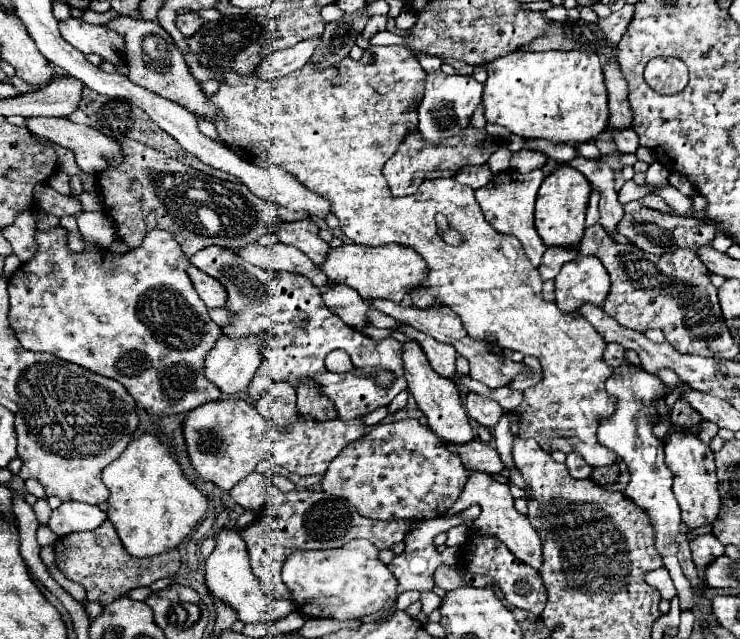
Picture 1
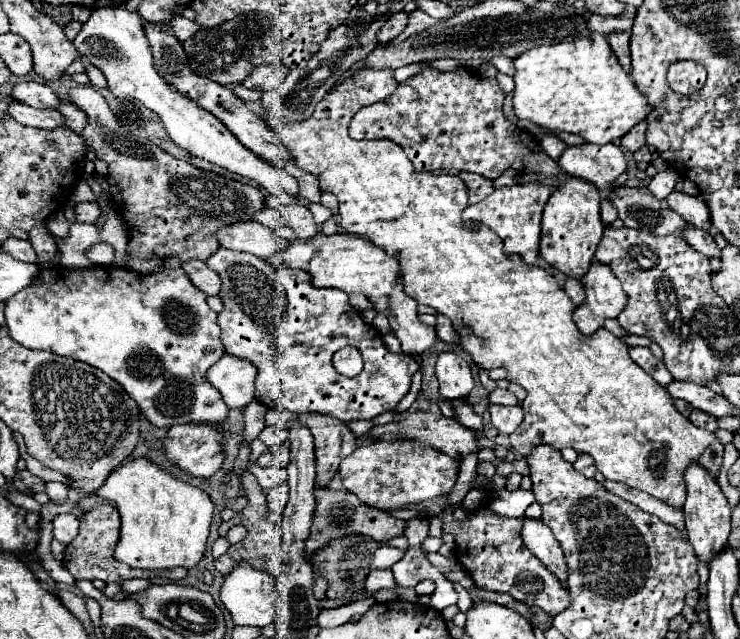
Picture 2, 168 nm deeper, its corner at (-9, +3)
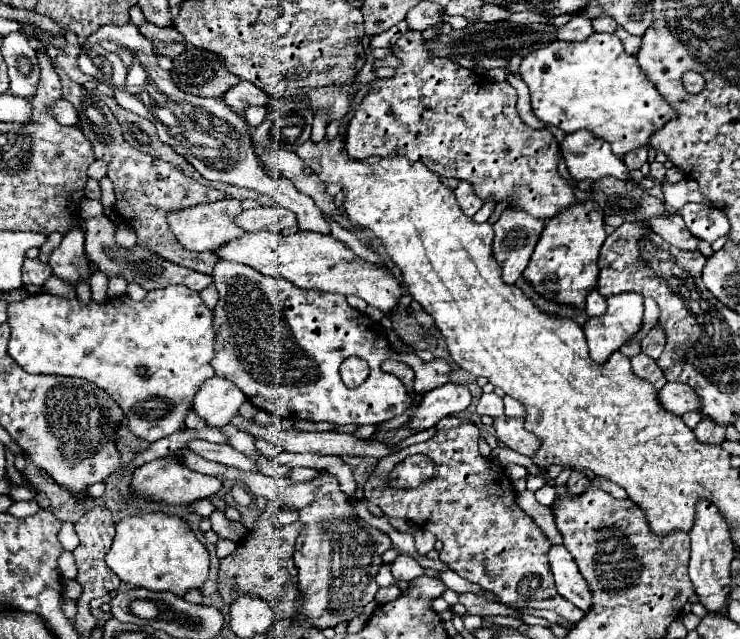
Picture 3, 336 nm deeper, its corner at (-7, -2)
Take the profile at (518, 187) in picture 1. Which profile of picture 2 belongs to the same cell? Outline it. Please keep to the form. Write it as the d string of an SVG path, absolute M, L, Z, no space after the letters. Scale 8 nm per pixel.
M542 182L532 184L514 184L494 190L486 200L468 206L466 212L462 212L462 218L472 218L474 222L486 224L492 228L502 240L504 240L504 252L506 254L520 254L526 264L536 264L540 260L540 220L542 220L542 208L546 200L550 198L550 186Z

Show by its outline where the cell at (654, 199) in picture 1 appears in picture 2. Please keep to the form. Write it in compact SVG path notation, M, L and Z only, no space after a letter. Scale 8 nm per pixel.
M670 192L666 202L670 204L670 208L674 208L674 212L678 212L690 226L696 228L708 228L710 226L710 212L706 210L704 200L700 200L698 196L688 196L682 192Z

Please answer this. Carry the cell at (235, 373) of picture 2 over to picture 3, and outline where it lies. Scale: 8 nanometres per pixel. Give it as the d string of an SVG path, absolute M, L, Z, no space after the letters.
M212 377L198 389L192 407L208 427L220 429L238 413L244 401L246 397L236 385L224 377Z

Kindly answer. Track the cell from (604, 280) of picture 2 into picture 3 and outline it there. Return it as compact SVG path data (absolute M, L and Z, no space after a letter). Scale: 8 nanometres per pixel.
M620 293L620 295L612 295L606 299L608 301L608 311L602 317L592 317L586 327L586 341L588 341L588 349L590 349L590 357L598 363L608 361L608 357L612 353L616 353L622 345L630 343L638 331L642 329L642 315L644 315L644 303L642 303L642 295L638 293Z

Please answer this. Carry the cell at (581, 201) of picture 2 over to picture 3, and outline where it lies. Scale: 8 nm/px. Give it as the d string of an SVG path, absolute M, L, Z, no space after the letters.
M588 199L574 207L562 209L560 215L546 223L542 237L532 253L532 261L528 263L528 269L522 273L522 277L536 289L538 295L552 303L584 307L586 295L596 289L600 273L598 253L604 239L604 211L596 201Z

